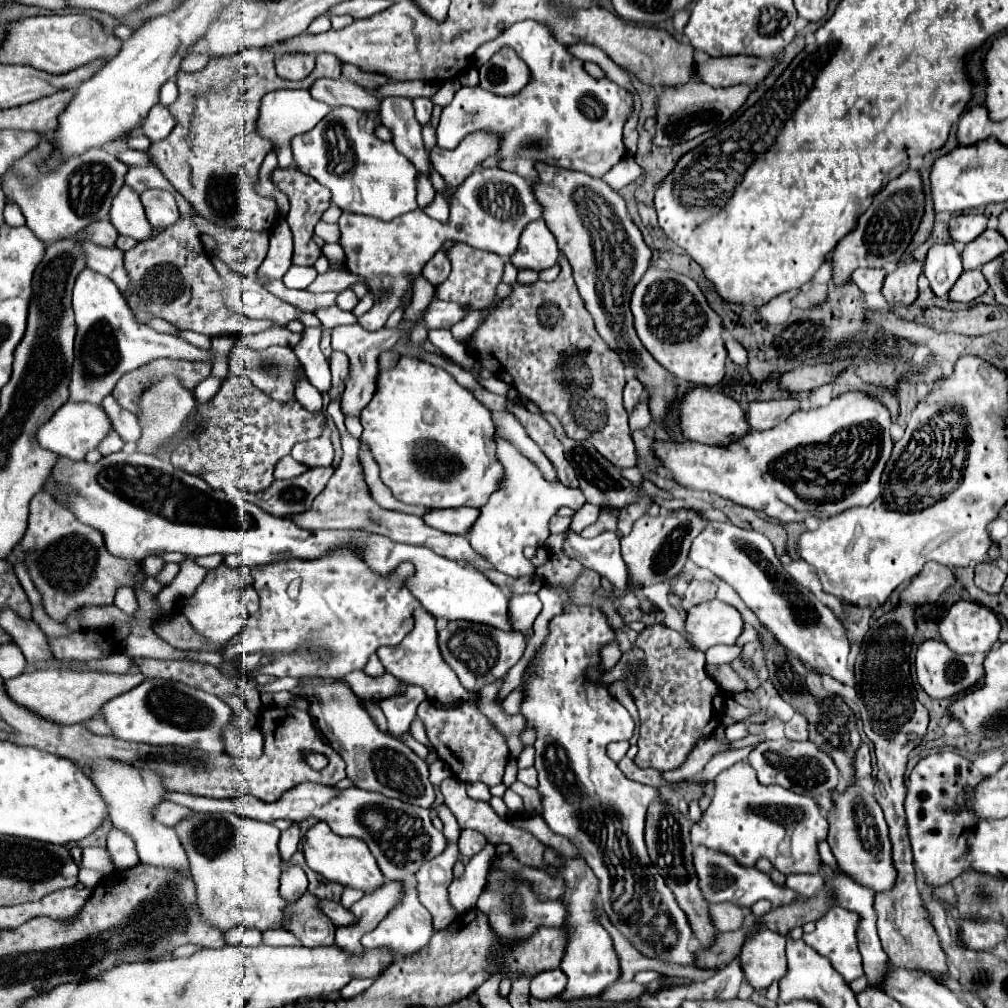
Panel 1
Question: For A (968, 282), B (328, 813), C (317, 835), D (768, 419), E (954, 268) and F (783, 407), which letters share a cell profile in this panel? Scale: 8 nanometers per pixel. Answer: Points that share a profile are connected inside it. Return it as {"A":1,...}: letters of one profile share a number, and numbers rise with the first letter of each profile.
{"A":1,"B":2,"C":3,"D":4,"E":5,"F":4}

